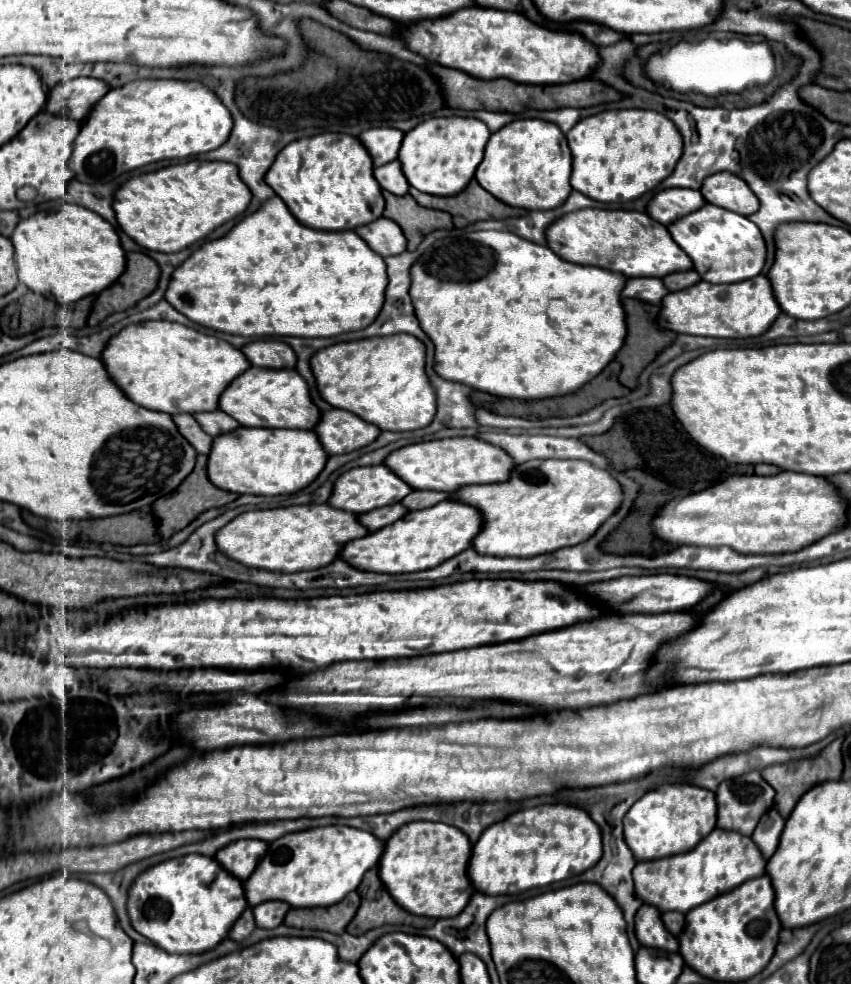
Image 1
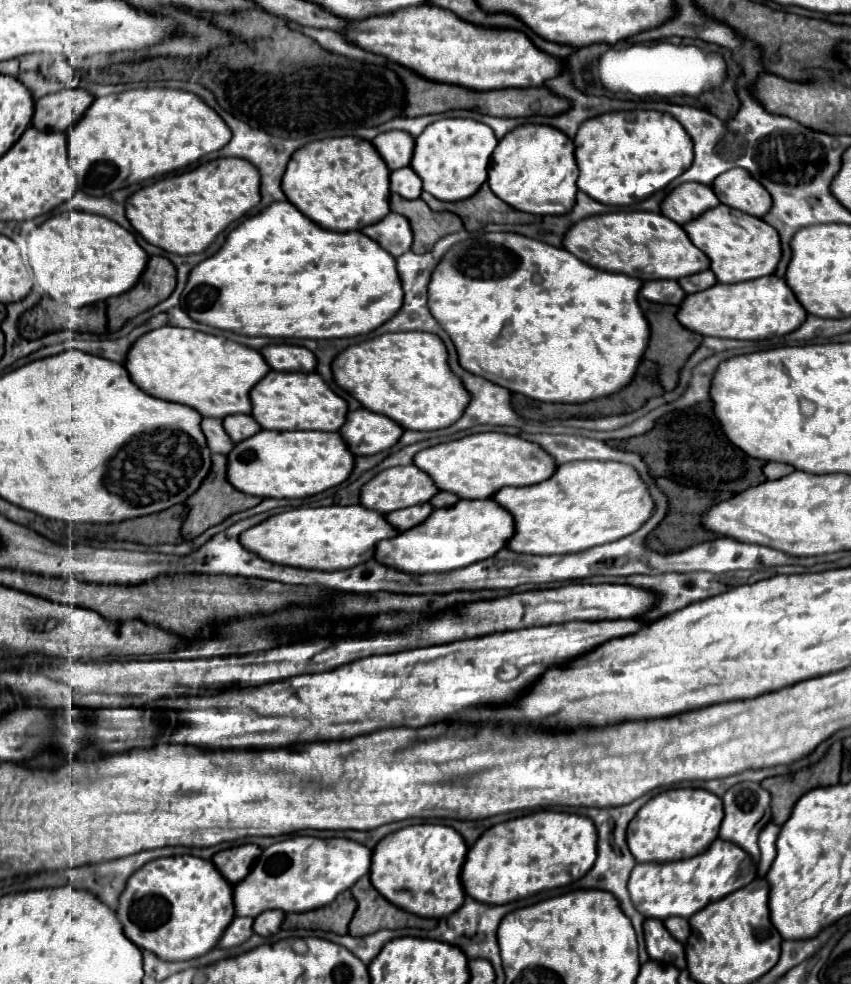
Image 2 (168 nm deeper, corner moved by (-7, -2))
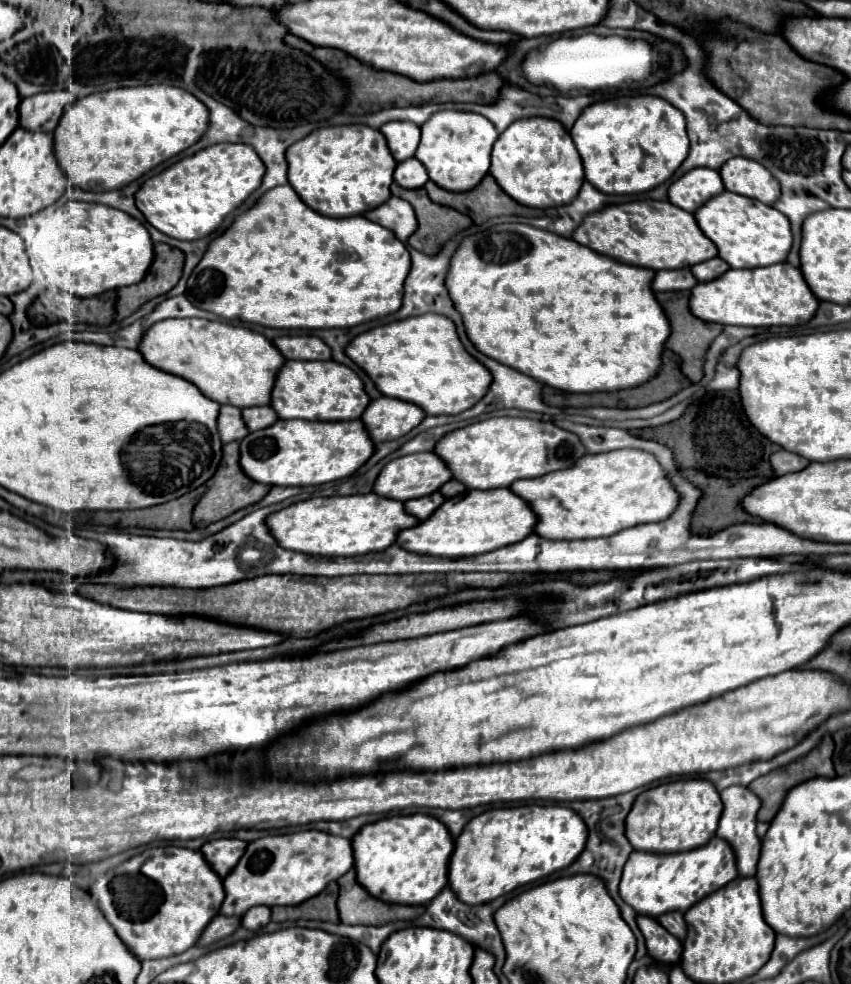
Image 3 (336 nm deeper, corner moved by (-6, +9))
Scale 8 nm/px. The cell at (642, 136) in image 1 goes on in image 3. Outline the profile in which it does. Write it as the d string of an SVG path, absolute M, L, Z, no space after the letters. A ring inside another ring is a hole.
M638 95L592 103L570 129L584 161L584 177L602 193L644 193L664 183L688 155L686 119L666 99Z

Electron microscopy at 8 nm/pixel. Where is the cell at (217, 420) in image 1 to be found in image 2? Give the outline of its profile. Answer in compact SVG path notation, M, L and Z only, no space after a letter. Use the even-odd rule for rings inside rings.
M251 414L227 416L227 418L223 418L223 426L235 444L245 438L251 438L253 434L257 434L261 430L261 426L255 422L255 418Z

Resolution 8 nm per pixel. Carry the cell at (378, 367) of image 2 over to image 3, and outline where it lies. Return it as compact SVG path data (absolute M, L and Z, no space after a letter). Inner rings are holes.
M434 313L360 333L348 343L346 355L374 381L382 395L414 403L426 415L458 415L478 403L490 385L490 371L466 353L454 323Z

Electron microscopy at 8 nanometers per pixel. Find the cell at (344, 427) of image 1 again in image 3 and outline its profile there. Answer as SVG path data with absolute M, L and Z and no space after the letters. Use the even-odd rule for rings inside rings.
M378 397L370 401L360 421L364 423L370 439L374 443L380 443L380 441L392 441L406 435L416 425L420 425L424 417L426 413L422 413L422 409L418 409L414 403Z

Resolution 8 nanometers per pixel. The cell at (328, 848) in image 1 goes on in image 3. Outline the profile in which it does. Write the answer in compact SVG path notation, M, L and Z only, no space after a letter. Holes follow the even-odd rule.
M314 829L286 835L266 835L246 847L242 861L238 861L224 879L226 905L222 905L222 915L240 917L254 905L300 905L324 891L330 881L340 879L352 867L354 849L350 839Z

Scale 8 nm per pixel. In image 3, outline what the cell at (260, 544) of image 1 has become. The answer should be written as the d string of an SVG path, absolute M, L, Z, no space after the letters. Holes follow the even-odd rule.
M376 493L350 497L314 497L284 507L266 519L270 535L274 535L276 541L284 545L284 549L324 557L356 557L382 551L396 541L398 531L414 527L416 523L418 519L404 511L404 503L384 499Z

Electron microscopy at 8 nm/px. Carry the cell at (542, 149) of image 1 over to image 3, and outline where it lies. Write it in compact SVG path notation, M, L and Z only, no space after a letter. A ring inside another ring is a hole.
M528 117L514 121L494 143L490 175L518 203L526 207L560 207L570 203L582 183L582 159L566 127L548 117Z

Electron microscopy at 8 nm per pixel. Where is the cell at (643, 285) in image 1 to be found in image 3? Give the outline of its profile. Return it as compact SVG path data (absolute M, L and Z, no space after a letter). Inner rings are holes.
M688 269L678 271L658 271L652 279L654 291L684 291L692 289L698 281L694 281L694 275Z

